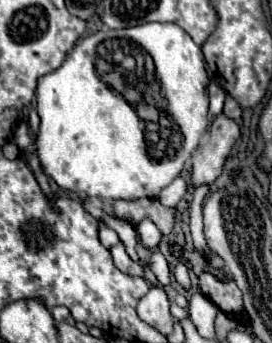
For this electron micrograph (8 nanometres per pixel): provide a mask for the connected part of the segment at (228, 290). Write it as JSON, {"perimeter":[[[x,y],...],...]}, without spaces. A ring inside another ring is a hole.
{"perimeter":[[[207,269],[199,277],[199,289],[221,311],[225,311],[227,315],[233,315],[237,321],[243,321],[243,323],[247,321],[247,313],[245,313],[243,301],[241,301],[241,291],[239,291],[239,287],[231,279],[223,281],[221,277],[217,277],[215,273],[211,273]]]}

